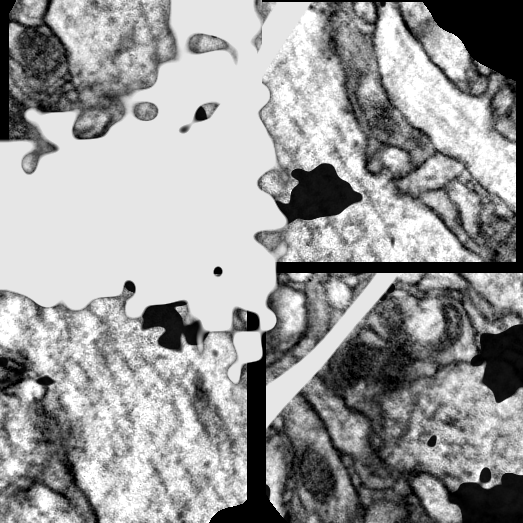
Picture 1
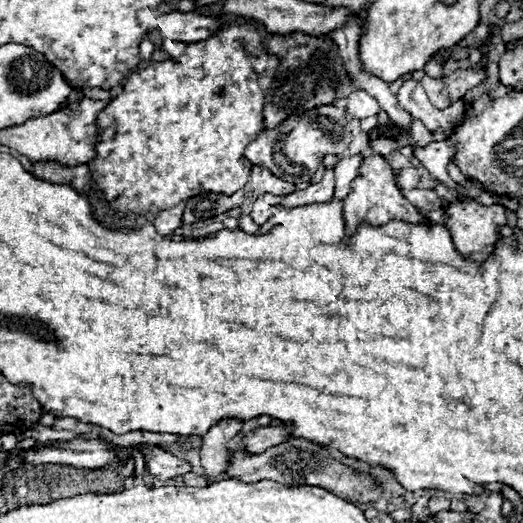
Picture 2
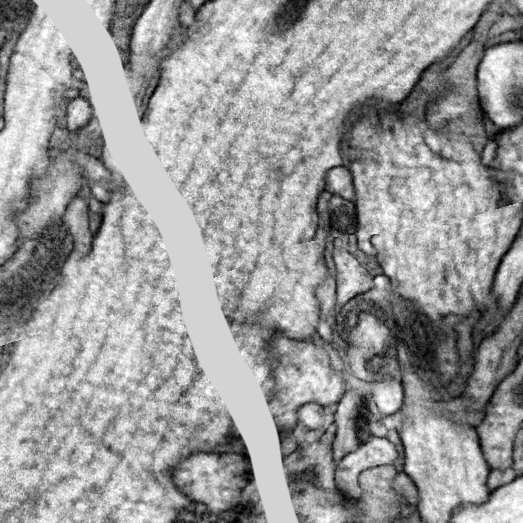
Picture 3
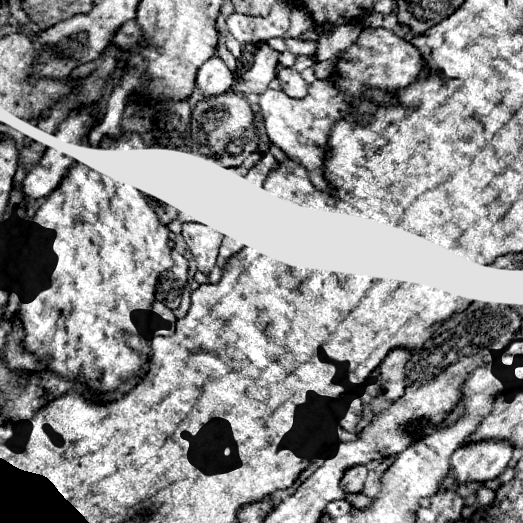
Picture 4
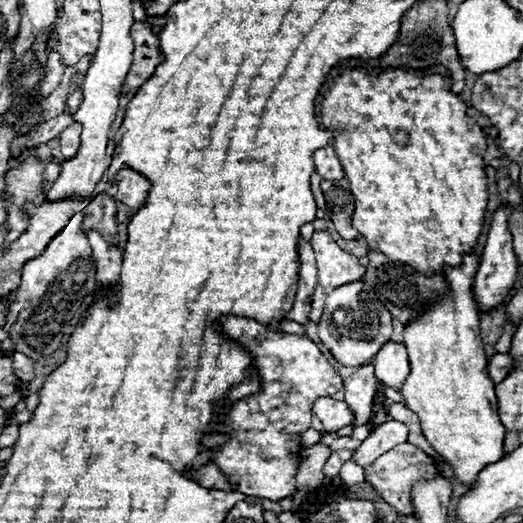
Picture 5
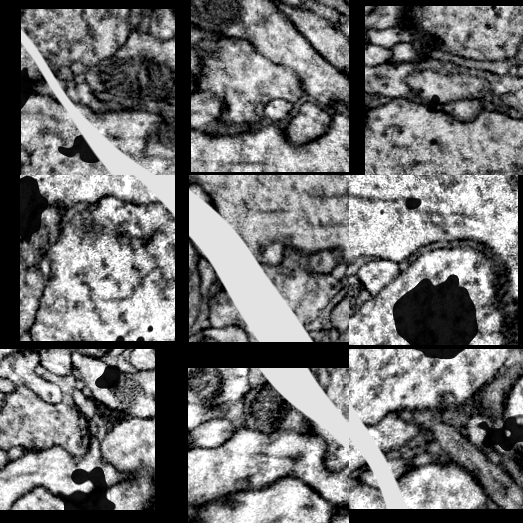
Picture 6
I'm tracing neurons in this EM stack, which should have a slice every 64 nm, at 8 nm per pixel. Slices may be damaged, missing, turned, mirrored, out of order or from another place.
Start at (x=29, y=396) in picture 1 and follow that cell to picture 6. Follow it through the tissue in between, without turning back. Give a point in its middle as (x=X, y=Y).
(x=374, y=276)

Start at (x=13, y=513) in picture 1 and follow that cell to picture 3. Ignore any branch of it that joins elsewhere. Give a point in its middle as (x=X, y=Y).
(x=460, y=108)

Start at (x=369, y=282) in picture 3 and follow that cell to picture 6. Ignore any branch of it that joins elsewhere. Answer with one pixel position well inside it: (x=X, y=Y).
(x=302, y=294)

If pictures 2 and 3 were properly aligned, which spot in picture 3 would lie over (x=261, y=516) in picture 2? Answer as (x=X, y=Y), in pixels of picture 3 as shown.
(x=4, y=187)

